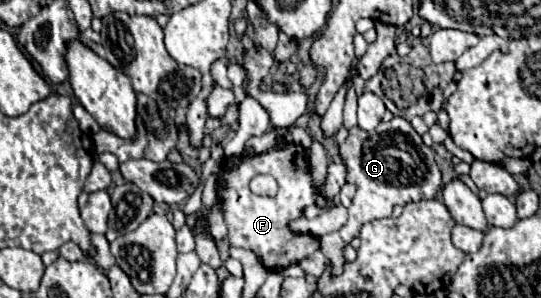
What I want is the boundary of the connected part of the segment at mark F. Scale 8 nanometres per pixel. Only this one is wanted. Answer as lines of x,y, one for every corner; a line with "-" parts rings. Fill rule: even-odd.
277,144
275,150
257,154
253,158
229,158
223,164
223,180
221,180
221,192
219,198
223,202
223,214
225,222
229,228
229,240
233,246
239,248
249,248
257,252
261,264
269,270
281,270
289,264
297,264
311,250
319,250
319,242
311,234
295,234
289,226
289,220
295,220
301,216
303,208
313,204
313,182
311,174
307,168
305,152
301,146
295,144
-
257,174
271,174
277,184
279,192
275,198
265,198
265,196
255,196
249,190
251,178

